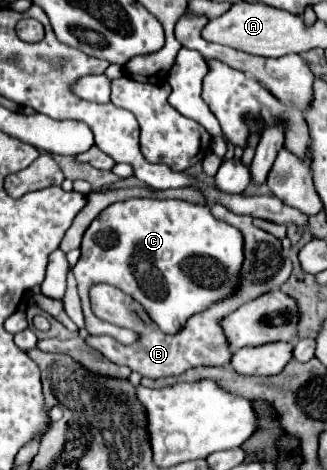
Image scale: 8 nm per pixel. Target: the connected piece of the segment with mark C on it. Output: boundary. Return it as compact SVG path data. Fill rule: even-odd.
M142 197L142 199L126 199L126 201L112 203L112 205L110 205L108 209L104 209L104 211L90 223L90 227L86 229L86 233L84 233L84 237L82 237L82 245L80 245L82 255L80 255L78 263L74 265L74 269L72 269L72 273L74 273L74 277L76 277L76 283L78 283L78 295L80 295L80 301L82 301L86 331L90 333L88 337L99 337L92 335L110 335L110 337L114 337L116 341L120 341L122 345L132 345L132 343L136 343L136 341L140 339L134 331L130 331L130 329L116 329L116 325L106 323L106 321L100 321L100 319L90 311L90 301L88 301L88 289L90 289L90 285L94 285L94 283L108 283L108 285L114 285L114 287L122 289L124 293L128 293L130 297L134 297L138 303L144 303L144 309L148 311L150 319L160 327L160 331L164 331L164 333L178 333L178 331L182 329L182 325L184 325L192 315L200 313L200 311L204 311L204 309L208 309L208 307L212 307L212 305L218 303L218 301L224 301L224 299L232 297L232 295L238 291L238 287L240 287L240 265L244 263L244 251L242 251L242 247L244 247L244 237L242 237L242 233L240 233L236 227L232 227L232 225L228 225L228 223L224 223L224 221L218 221L218 219L212 215L212 211L210 211L208 205L200 205L200 203L192 203L192 201L182 201L182 199L146 199L146 197Z

